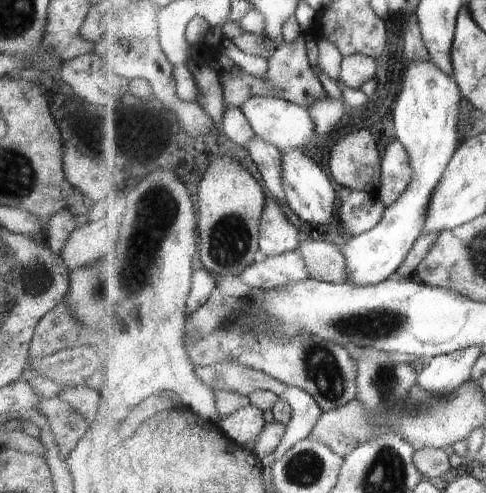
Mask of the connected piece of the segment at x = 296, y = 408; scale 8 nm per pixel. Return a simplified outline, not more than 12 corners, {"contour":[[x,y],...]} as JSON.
{"contour":[[288,386],[281,398],[292,406],[292,422],[273,452],[284,458],[308,439],[325,413],[304,388]]}

